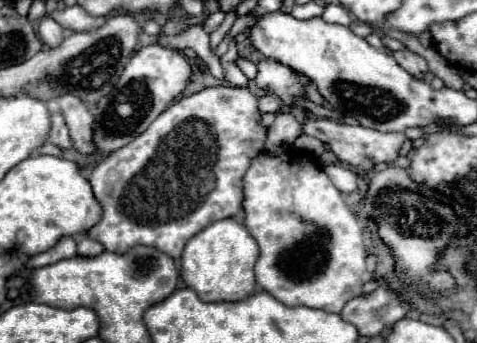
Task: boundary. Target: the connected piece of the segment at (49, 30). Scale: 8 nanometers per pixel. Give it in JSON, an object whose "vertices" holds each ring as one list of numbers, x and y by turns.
{"vertices":[[43,17,39,23,39,37,45,45,57,47,63,41,63,27,53,17]]}

